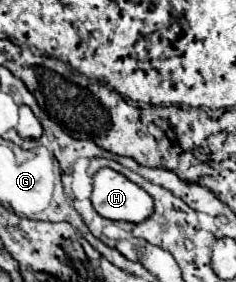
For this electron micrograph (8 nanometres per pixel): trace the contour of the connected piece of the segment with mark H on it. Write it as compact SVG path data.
M109 167L99 169L93 175L91 203L101 217L111 221L143 223L155 211L147 191Z

